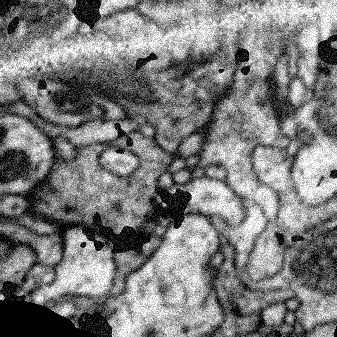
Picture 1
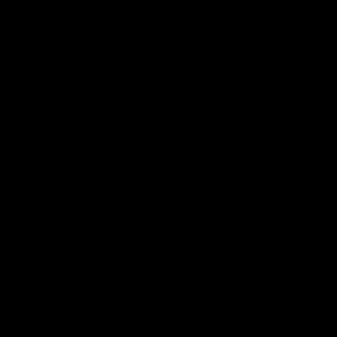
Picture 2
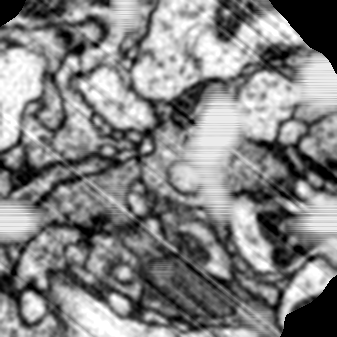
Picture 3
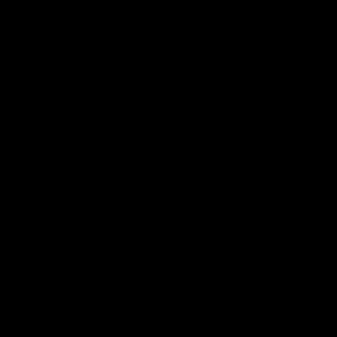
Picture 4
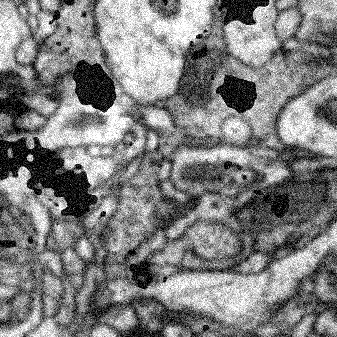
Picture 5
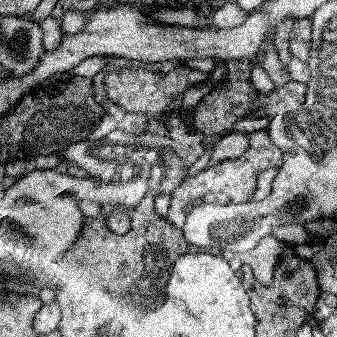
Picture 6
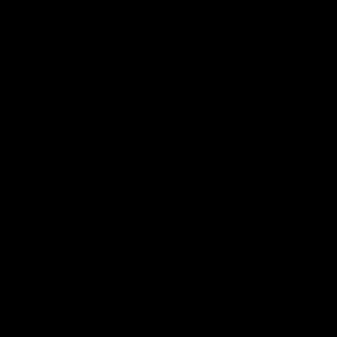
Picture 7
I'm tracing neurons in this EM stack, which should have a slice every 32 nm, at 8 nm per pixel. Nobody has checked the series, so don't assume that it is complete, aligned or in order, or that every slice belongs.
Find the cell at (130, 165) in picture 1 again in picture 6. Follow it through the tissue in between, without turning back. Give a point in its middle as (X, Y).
(119, 223)

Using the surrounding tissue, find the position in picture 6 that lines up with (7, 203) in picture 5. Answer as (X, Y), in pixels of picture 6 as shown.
(310, 149)

